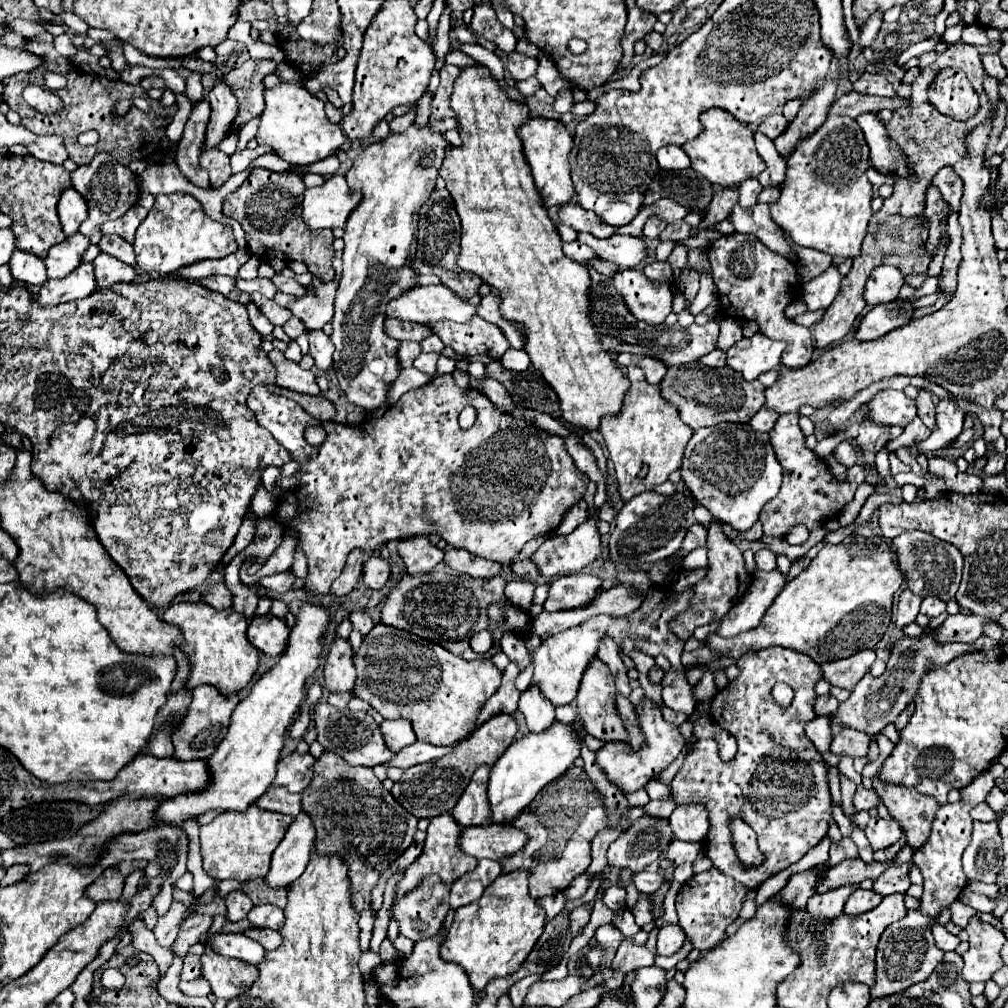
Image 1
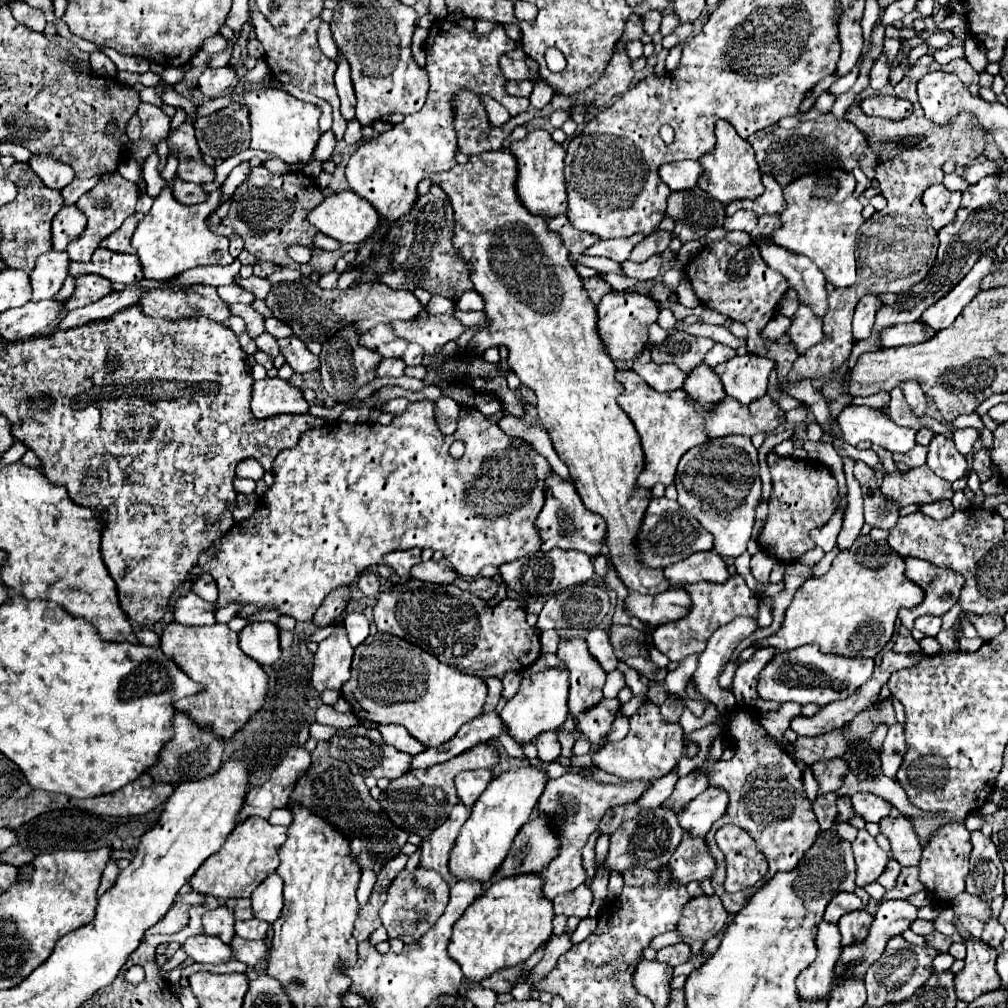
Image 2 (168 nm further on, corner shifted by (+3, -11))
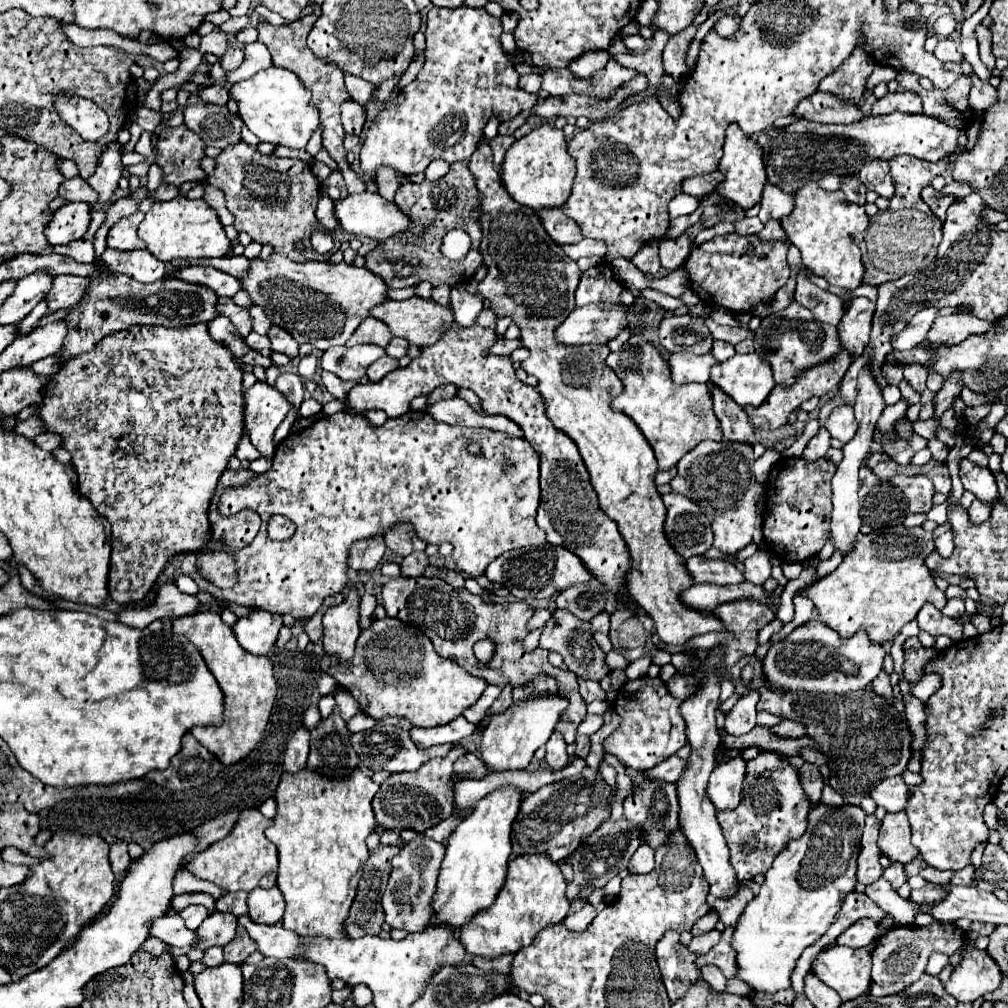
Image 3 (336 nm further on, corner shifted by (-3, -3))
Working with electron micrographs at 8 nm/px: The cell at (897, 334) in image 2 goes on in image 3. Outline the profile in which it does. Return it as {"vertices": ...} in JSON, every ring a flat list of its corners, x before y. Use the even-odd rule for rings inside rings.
{"vertices":[[960,312,960,314,952,314,952,316,938,316,928,332,928,340,930,342,950,342,950,344,960,344,962,340,966,340,966,336,972,334,986,334,992,328,992,322,984,322,978,320,976,316,968,314,968,312]]}

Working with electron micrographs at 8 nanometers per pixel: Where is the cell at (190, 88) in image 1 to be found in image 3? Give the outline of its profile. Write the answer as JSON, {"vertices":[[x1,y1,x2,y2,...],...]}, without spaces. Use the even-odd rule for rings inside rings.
{"vertices":[[184,196,170,202,156,202,142,220,138,238,144,240,148,252,162,262,170,262,174,258,218,258,226,256,230,248,230,240,224,234,216,210,204,200,188,200]]}

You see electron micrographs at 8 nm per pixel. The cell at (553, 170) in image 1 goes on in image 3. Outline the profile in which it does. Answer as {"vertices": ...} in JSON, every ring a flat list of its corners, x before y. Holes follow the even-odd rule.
{"vertices":[[544,124,534,128,524,138,516,140,514,146,506,152,500,176,504,188,514,200,518,200,518,204,528,206,532,210,560,208,568,200,574,180,574,160,566,152,564,132]]}

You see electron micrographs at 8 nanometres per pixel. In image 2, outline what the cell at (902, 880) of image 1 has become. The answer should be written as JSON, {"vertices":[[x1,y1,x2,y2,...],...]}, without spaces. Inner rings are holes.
{"vertices":[[902,868,896,886,884,894,884,900,896,900,896,898,908,898,914,892,920,892,924,886,918,880,916,868]]}

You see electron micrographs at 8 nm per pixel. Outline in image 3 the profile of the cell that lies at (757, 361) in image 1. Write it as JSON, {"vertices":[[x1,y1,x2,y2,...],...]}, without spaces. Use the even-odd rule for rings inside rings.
{"vertices":[[756,352,734,354,710,370,710,384,718,386,738,406,760,406,776,386,770,364]]}

